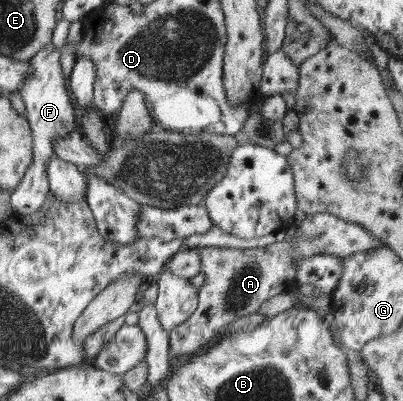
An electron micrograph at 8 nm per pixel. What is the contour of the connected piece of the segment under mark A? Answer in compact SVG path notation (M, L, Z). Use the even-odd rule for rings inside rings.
M330 213L307 215L297 225L298 232L292 240L274 241L264 248L235 249L230 245L194 248L200 253L201 271L205 280L199 289L199 304L192 317L182 325L169 331L169 355L195 354L202 347L215 344L226 336L226 327L240 317L258 313L264 301L280 293L286 293L296 284L298 259L310 255L350 254L386 247L384 241L376 239L362 225L351 223Z

